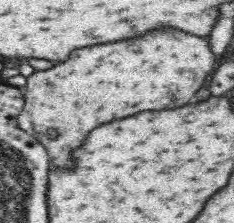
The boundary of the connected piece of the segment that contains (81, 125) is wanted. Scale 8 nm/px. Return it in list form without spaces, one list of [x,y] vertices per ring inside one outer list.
[[[164,28],[130,40],[74,50],[66,62],[60,62],[50,70],[34,71],[34,74],[27,77],[26,86],[22,89],[25,105],[18,115],[18,126],[45,146],[54,166],[70,168],[72,160],[64,160],[64,156],[82,146],[90,130],[96,126],[146,110],[172,110],[188,104],[216,66],[216,56],[208,44],[208,36],[200,38],[182,30]]]

